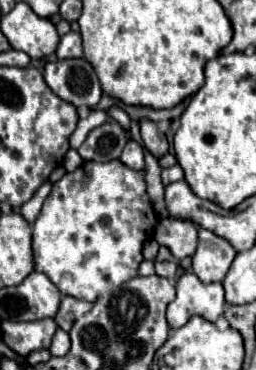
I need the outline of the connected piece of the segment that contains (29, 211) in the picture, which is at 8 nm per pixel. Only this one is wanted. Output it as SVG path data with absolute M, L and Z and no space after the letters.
M51 183L41 185L41 189L37 189L37 193L35 193L35 195L21 207L21 215L23 215L31 225L35 223L35 219L37 219L37 215L39 215L39 211L41 211L43 201L47 199L49 191L51 191Z

